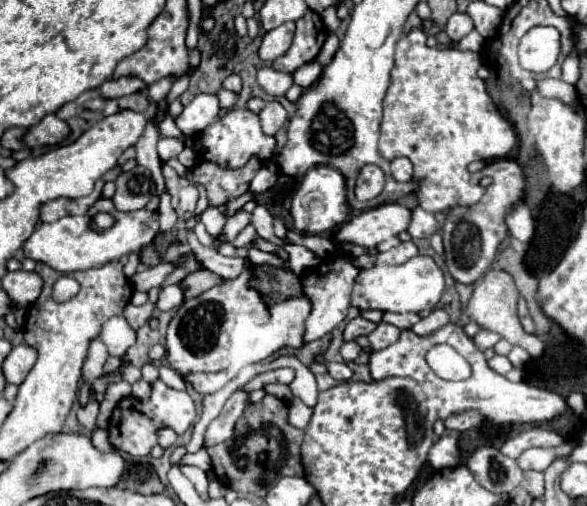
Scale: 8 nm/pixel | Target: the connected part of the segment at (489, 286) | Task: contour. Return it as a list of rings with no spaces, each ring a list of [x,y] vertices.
[[[491,269],[487,271],[477,283],[475,283],[475,289],[473,289],[473,295],[469,299],[469,305],[467,305],[467,315],[479,323],[483,329],[489,329],[489,331],[495,331],[499,333],[503,339],[507,339],[511,345],[519,345],[523,347],[525,351],[529,351],[531,357],[539,357],[543,353],[543,341],[537,337],[537,335],[531,335],[527,333],[521,323],[519,323],[519,317],[517,317],[517,301],[519,301],[519,291],[515,287],[515,281],[513,277],[503,271],[503,269]]]

